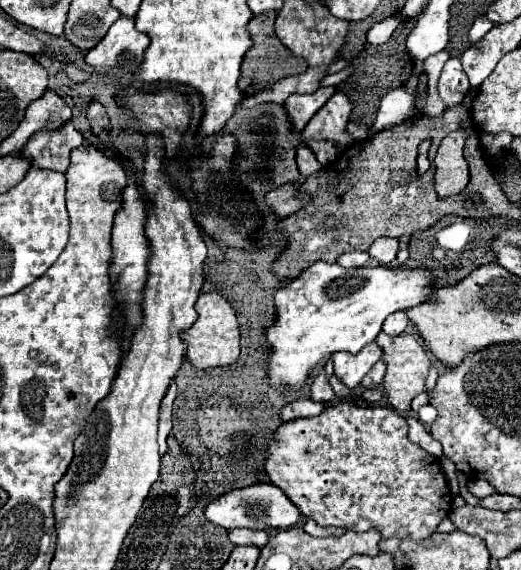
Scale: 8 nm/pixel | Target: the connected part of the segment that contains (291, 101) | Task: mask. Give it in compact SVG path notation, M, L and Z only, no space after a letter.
M319 87L315 93L309 93L309 95L295 93L285 101L285 107L287 107L287 113L293 121L293 129L295 129L297 139L301 137L301 129L305 127L307 119L311 119L317 113L317 109L321 109L335 91L337 91L335 87Z

